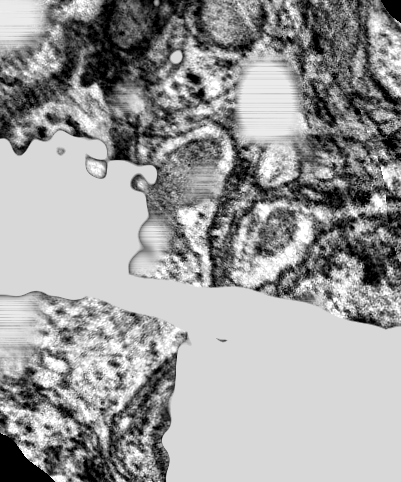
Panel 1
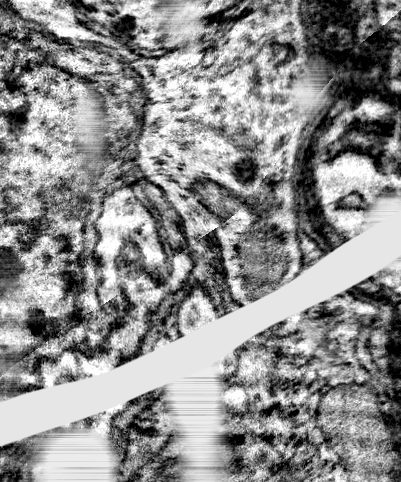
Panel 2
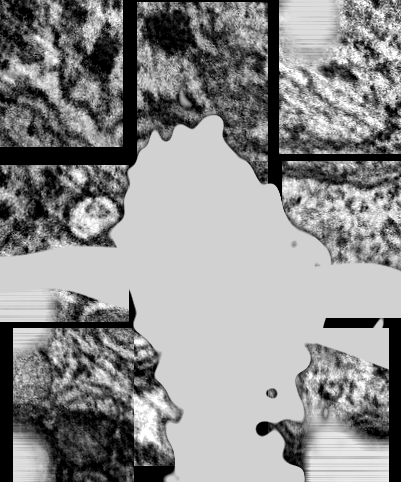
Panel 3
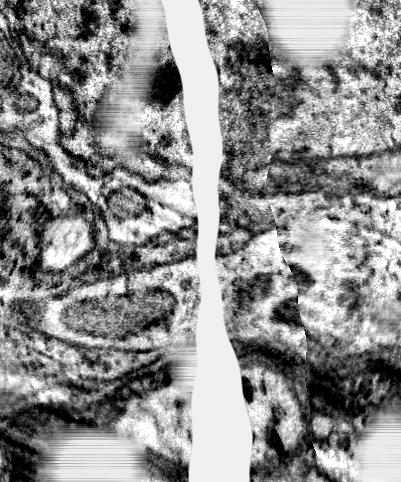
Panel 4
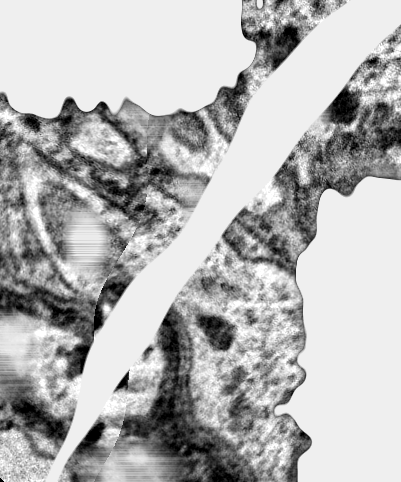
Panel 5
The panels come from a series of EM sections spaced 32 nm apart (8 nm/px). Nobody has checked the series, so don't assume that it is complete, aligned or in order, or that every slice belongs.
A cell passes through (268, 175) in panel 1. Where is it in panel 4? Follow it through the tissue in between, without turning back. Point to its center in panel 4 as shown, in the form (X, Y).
(65, 243)

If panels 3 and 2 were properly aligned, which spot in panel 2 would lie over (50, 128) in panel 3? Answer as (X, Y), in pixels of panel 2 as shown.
(150, 414)

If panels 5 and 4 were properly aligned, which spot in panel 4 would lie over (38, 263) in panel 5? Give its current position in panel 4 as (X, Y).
(106, 358)

